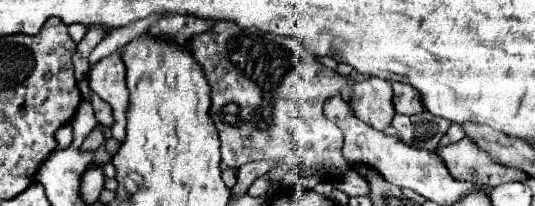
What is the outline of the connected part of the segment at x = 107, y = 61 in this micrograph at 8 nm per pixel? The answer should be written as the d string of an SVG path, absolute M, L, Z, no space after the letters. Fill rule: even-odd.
M112 53L100 59L88 73L88 83L94 93L100 95L110 107L114 123L110 127L112 137L124 141L126 129L126 111L130 103L130 91L126 85L126 69L120 59L120 53Z

